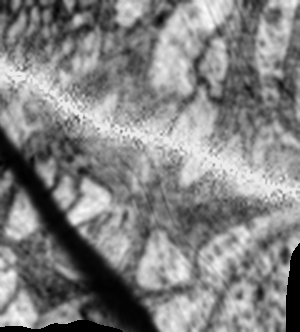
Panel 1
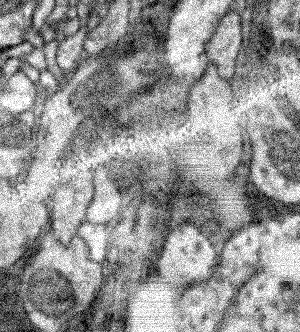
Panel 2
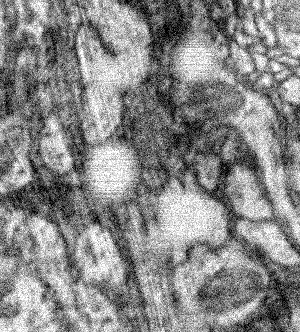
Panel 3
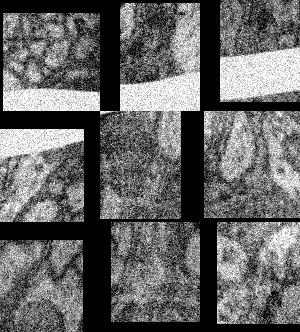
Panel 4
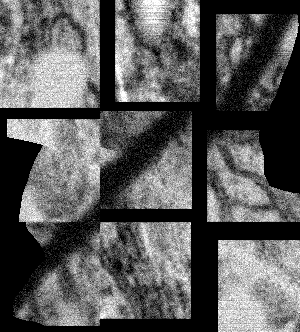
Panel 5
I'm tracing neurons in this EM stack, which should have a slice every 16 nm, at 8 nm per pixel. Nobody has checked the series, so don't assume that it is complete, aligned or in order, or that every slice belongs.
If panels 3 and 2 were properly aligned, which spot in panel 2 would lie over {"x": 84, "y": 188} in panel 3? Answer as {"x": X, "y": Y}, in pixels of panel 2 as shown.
{"x": 198, "y": 193}

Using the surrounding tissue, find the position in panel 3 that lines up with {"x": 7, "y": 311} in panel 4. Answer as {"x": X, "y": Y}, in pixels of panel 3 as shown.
{"x": 274, "y": 272}

